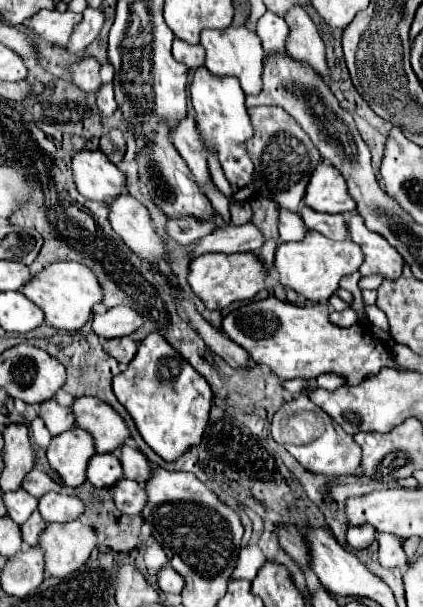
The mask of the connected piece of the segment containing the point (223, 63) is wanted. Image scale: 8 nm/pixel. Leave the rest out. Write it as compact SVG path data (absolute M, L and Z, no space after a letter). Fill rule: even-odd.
M229 26L223 30L203 30L201 46L205 48L205 68L217 76L235 76L241 82L245 94L259 94L263 72L263 48L261 40L247 26Z

